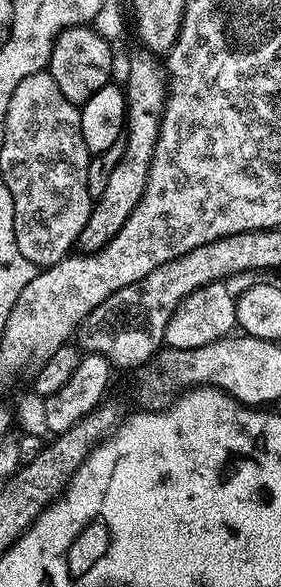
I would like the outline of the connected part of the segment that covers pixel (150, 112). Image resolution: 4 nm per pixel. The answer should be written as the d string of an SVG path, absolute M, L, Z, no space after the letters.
M136 49L129 55L129 76L123 82L125 92L125 134L127 149L123 149L123 157L119 157L119 165L111 172L101 198L93 204L93 211L87 217L87 225L83 225L83 233L79 233L76 246L85 253L103 250L119 233L119 229L131 217L135 205L145 192L147 177L151 169L151 161L155 153L155 145L161 128L161 115L165 111L167 94L167 71L162 60L152 51Z

